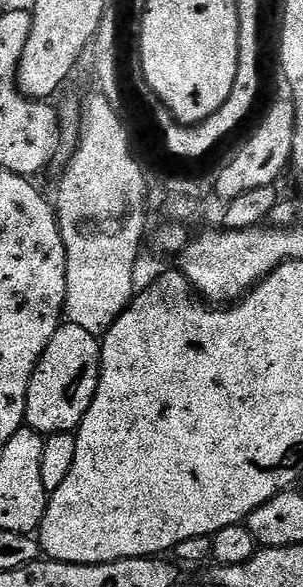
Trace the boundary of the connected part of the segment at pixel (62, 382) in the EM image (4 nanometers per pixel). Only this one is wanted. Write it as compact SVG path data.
M66 321L57 327L55 336L51 336L31 376L31 384L27 388L25 425L38 430L42 436L76 431L83 416L87 416L87 408L91 408L91 400L95 400L100 379L101 344L98 335Z

